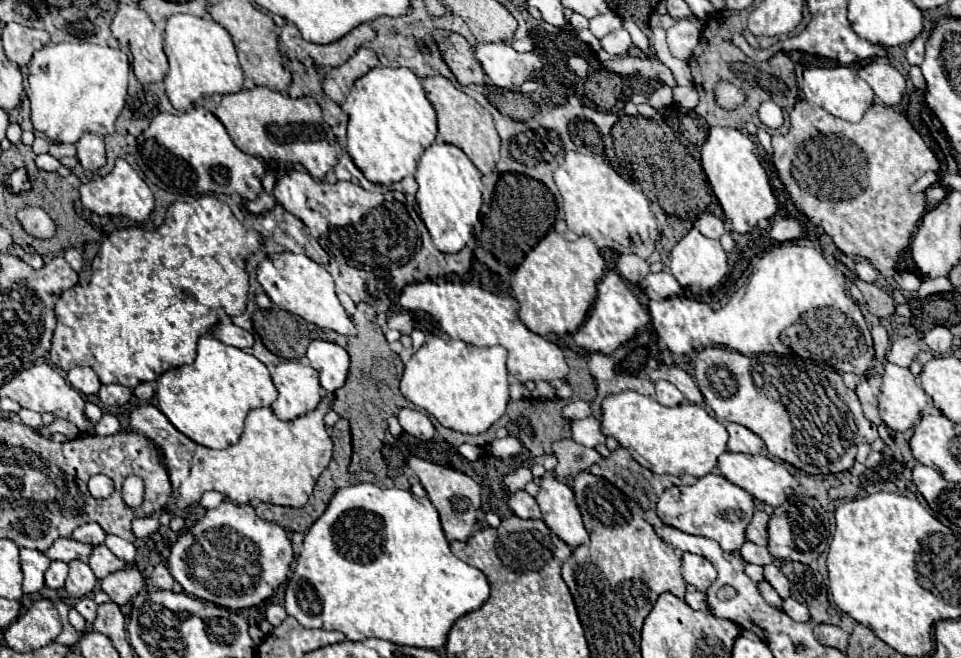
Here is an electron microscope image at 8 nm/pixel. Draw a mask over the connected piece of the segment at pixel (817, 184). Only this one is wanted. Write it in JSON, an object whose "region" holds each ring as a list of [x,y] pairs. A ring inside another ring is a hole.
{"region":[[[797,101],[791,111],[789,133],[775,135],[771,143],[773,163],[795,207],[815,225],[823,227],[847,257],[869,259],[881,275],[891,277],[899,255],[909,247],[911,237],[917,231],[917,223],[925,215],[925,195],[911,193],[909,187],[927,171],[939,169],[939,159],[925,145],[913,125],[885,103],[871,105],[859,123],[849,123],[833,117],[813,103]]]}

